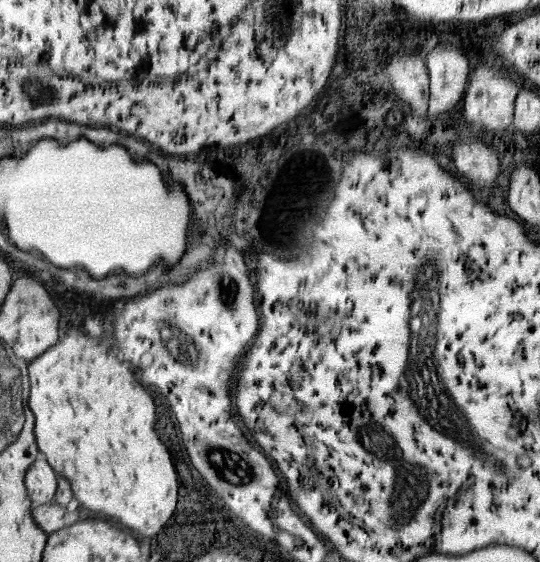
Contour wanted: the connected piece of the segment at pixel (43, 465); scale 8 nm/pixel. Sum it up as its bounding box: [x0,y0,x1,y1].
[25,456,58,506]

